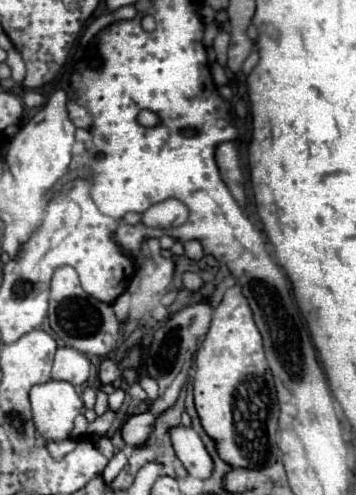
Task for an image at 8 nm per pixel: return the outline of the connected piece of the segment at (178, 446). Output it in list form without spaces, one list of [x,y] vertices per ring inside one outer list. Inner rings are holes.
[[[173,427],[171,441],[175,447],[177,457],[185,465],[191,477],[209,479],[213,473],[213,459],[207,453],[201,437],[195,433],[193,427]]]

